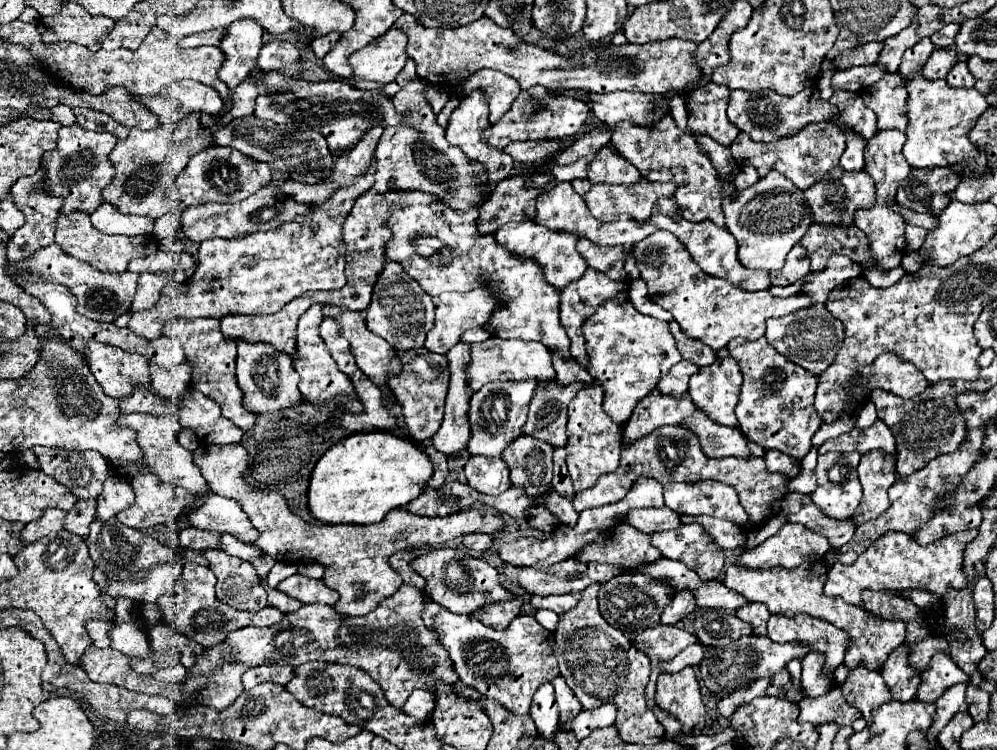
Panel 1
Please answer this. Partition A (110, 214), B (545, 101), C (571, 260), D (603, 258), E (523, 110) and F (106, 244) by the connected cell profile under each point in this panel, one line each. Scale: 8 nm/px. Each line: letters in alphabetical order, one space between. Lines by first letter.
A
B E
C
D
F

